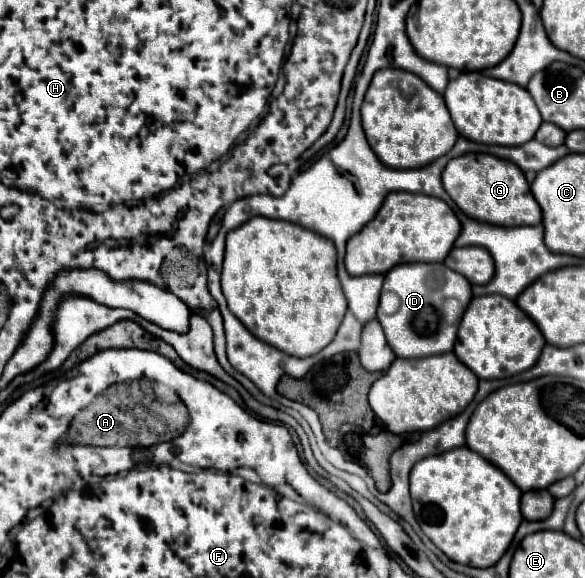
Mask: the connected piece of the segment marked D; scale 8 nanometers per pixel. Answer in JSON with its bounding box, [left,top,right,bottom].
[377,262,471,358]

